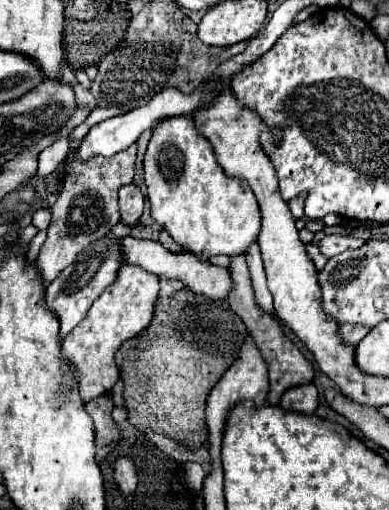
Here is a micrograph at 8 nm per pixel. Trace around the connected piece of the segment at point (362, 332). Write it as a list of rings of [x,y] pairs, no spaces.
[[[353,325],[339,327],[339,337],[345,345],[357,345],[367,333],[369,333],[367,327],[353,327]]]

